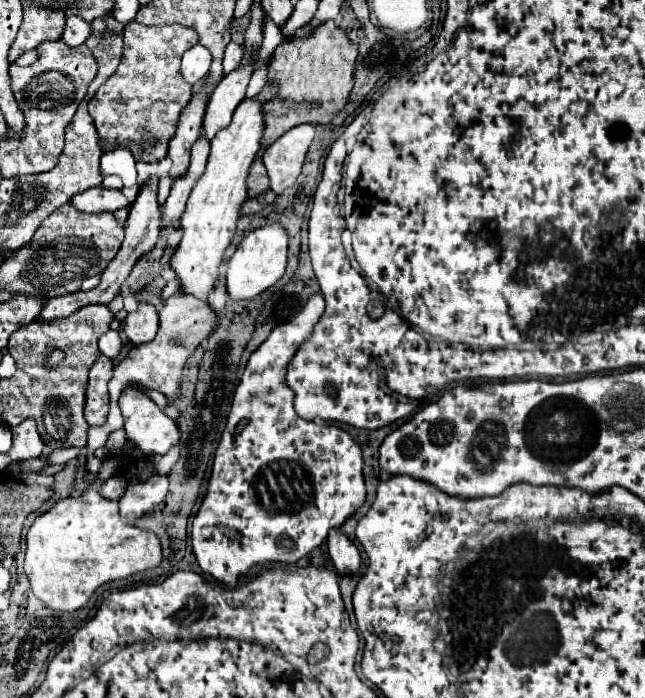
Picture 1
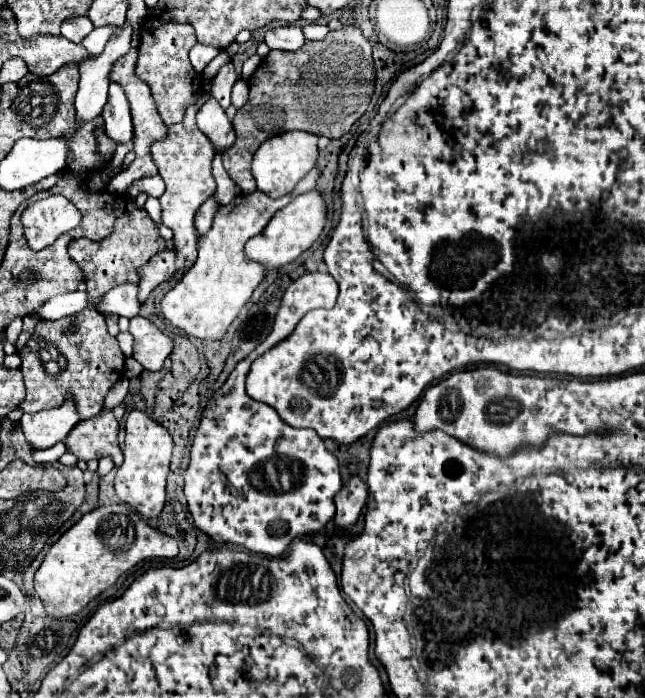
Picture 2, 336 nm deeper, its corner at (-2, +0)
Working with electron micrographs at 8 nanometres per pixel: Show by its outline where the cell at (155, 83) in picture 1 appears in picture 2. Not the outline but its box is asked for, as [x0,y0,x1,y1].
[136,20,202,126]

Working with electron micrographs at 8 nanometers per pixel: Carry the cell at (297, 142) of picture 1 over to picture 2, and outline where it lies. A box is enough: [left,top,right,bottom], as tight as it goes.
[252,132,318,198]

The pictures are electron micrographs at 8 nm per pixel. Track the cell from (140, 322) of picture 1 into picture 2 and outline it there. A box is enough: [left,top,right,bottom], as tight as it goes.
[130,316,172,372]

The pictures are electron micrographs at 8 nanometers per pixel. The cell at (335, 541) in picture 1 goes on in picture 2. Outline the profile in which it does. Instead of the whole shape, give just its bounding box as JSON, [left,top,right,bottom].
[334,476,368,526]

